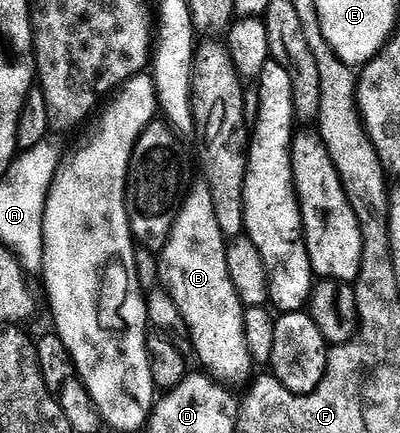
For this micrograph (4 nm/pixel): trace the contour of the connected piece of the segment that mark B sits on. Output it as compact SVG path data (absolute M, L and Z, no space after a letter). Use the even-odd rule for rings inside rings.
M200 189L192 196L185 198L180 204L180 212L176 223L172 227L170 237L166 241L164 250L159 252L160 279L164 290L173 299L174 305L181 311L182 317L188 326L188 336L191 346L196 346L196 355L205 372L217 383L228 389L240 389L245 385L240 379L248 383L244 375L250 379L254 375L254 362L250 349L246 343L246 329L244 328L245 306L234 289L234 281L230 281L230 269L226 269L226 249L228 243L226 236L218 225L218 217L214 217L214 201L212 194L207 189ZM228 371L240 371L240 379L232 375L228 379Z

